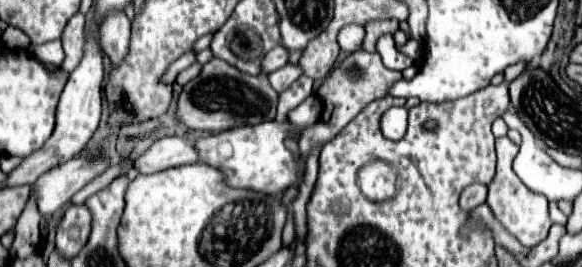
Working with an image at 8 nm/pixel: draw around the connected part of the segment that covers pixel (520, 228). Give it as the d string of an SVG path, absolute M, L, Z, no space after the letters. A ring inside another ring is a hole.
M508 137L496 139L496 155L498 167L492 183L488 185L488 199L486 203L494 211L496 219L526 247L534 247L542 239L546 239L548 229L552 227L552 219L548 215L548 199L529 190L512 171L512 159L518 154L520 145L512 143Z

